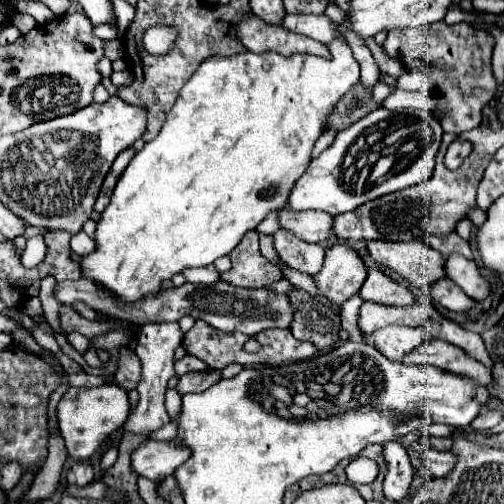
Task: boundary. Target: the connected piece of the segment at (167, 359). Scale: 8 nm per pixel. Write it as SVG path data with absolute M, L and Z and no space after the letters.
M177 322L141 326L135 352L137 352L141 364L143 364L143 376L141 376L141 380L137 384L139 402L129 412L129 418L127 418L125 426L123 426L125 430L139 432L139 434L149 434L149 432L165 426L171 420L165 406L163 406L163 394L167 390L167 380L175 374L173 372L173 354L175 354L175 348L181 344L181 338L183 338L183 334L181 334Z

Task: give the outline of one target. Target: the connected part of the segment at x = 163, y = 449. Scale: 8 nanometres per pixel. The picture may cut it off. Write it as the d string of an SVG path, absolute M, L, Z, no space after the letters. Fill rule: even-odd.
M147 440L133 452L131 468L135 470L137 476L161 482L167 476L171 476L173 470L189 458L189 454L191 452L185 446Z

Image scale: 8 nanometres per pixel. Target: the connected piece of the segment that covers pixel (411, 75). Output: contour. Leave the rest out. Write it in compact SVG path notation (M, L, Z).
M405 72L397 78L399 90L413 90L413 92L427 92L431 90L431 82L425 72Z

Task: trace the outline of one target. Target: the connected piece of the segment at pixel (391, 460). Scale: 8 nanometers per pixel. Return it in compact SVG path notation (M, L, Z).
M383 442L383 458L387 464L387 474L383 482L383 492L387 500L401 502L411 486L413 480L413 468L409 462L409 456L403 446L395 442Z

